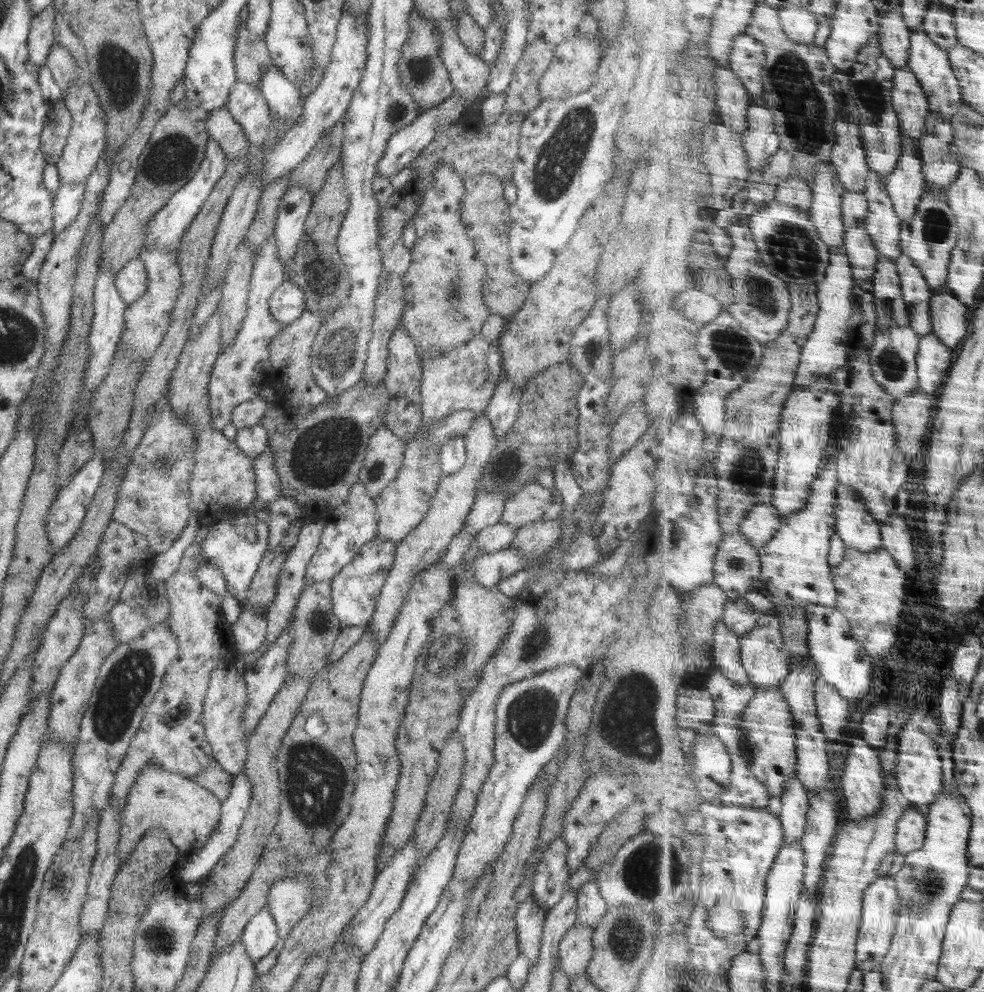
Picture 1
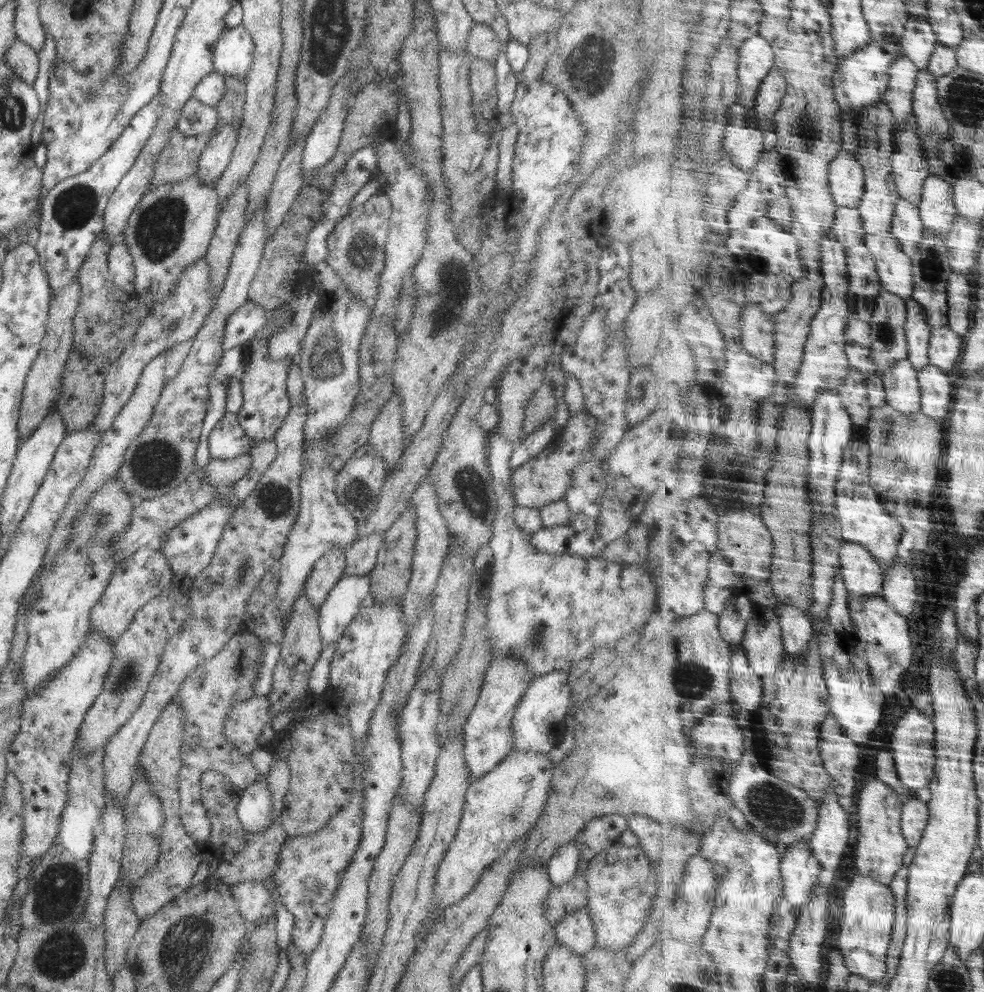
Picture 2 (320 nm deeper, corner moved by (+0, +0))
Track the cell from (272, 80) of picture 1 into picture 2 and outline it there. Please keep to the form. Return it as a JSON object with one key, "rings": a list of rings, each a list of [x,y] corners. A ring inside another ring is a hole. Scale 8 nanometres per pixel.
{"rings":[[[244,26],[226,27],[214,49],[214,71],[224,76],[245,78],[252,64],[253,52],[252,37]]]}

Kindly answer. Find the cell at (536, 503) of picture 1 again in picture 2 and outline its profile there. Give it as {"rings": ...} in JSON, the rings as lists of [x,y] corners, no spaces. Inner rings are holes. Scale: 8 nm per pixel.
{"rings":[[[585,408],[571,413],[560,438],[553,438],[548,446],[544,446],[544,450],[540,450],[536,456],[532,456],[528,462],[524,462],[520,468],[511,472],[512,498],[516,505],[539,510],[550,502],[558,502],[565,498],[572,475],[588,447],[591,432],[588,426],[590,418]]]}

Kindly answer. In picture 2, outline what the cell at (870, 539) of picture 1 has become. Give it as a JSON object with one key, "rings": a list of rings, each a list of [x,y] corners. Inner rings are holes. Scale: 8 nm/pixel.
{"rings":[[[843,537],[841,541],[842,571],[846,585],[848,585],[848,589],[850,589],[849,597],[870,597],[870,595],[880,595],[880,593],[883,593],[886,581],[886,567],[880,563],[880,559],[876,557],[876,554],[874,554],[868,546],[864,546],[860,542],[850,542]]]}

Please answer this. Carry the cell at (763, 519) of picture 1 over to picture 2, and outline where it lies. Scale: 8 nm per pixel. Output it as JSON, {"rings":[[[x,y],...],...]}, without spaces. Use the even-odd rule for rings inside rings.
{"rings":[[[754,510],[730,512],[728,516],[722,518],[719,525],[719,550],[733,563],[734,570],[744,581],[743,590],[748,597],[756,604],[770,607],[780,603],[771,585],[774,577],[775,548],[775,538],[761,512],[754,512]]]}

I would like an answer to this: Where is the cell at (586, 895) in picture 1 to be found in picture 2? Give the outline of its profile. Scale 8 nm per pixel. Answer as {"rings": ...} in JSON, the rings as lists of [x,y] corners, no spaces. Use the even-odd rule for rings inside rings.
{"rings":[[[586,907],[572,910],[568,915],[564,915],[555,928],[557,941],[570,951],[574,951],[574,954],[583,957],[594,949],[596,934]]]}

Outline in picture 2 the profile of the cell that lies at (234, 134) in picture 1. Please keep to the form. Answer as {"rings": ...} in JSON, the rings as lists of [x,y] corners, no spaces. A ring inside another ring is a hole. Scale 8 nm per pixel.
{"rings":[[[191,97],[184,104],[176,127],[180,134],[195,137],[202,133],[210,133],[221,124],[216,108]]]}

